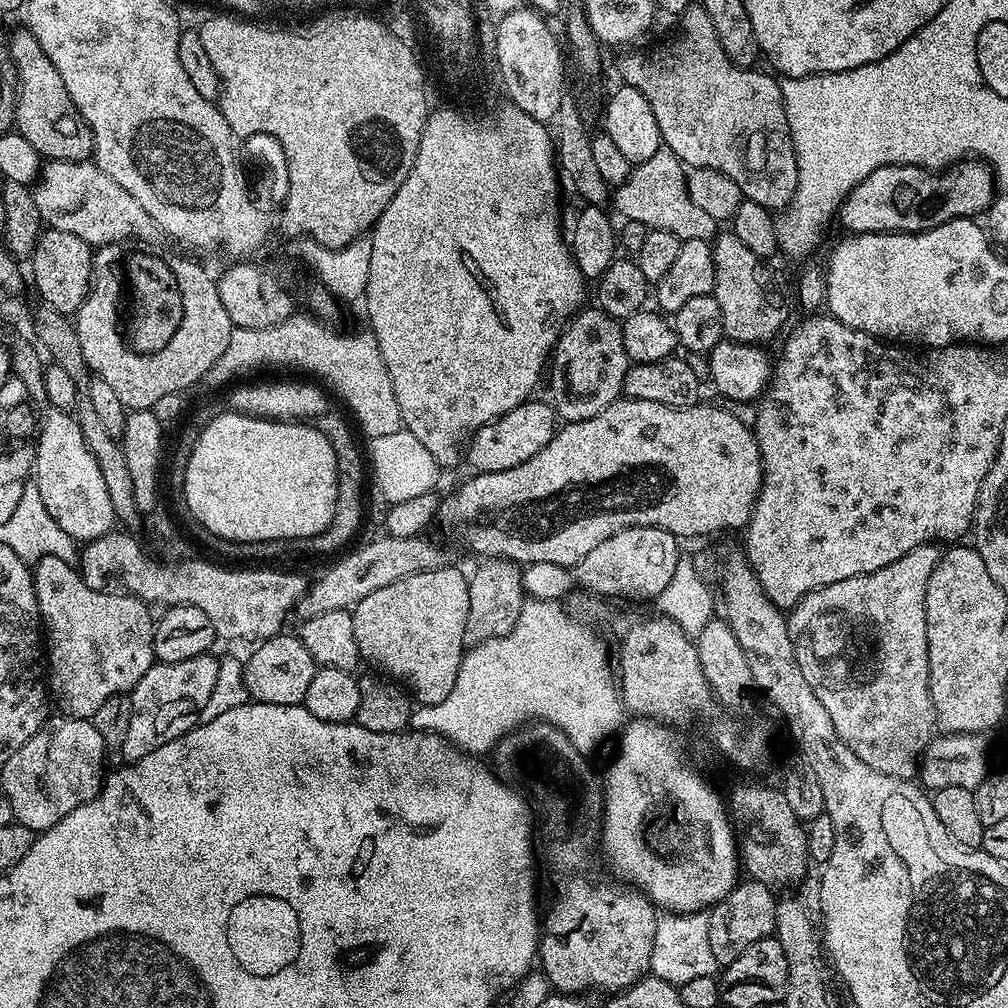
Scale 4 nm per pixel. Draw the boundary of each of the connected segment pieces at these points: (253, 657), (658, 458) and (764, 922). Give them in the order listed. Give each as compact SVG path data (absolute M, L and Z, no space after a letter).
M299 635L272 636L268 640L259 641L253 648L256 649L243 661L245 690L249 697L258 704L303 704L318 665L314 658L310 658L310 650L302 646Z
M621 398L594 418L565 423L522 466L472 474L457 492L441 499L438 524L456 536L465 535L465 542L480 558L513 560L521 566L554 562L571 569L594 546L627 528L661 528L677 538L743 529L752 517L763 481L756 433L734 413L711 408L707 402L695 408L671 408Z
M748 878L737 883L735 888L726 894L718 903L713 904L707 913L710 926L710 950L714 954L717 965L726 966L734 962L742 953L754 946L754 942L769 939L776 930L777 893L769 885Z

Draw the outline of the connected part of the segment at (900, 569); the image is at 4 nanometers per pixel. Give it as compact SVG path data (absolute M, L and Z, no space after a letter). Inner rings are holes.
M935 543L923 544L898 558L898 562L882 566L882 570L822 586L802 597L786 616L802 675L810 682L810 690L814 690L818 702L822 702L830 718L834 718L840 737L850 745L855 745L856 739L869 740L872 744L900 744L896 756L905 759L905 766L912 769L917 767L917 758L924 755L930 741L928 724L924 720L936 719L928 689L926 638L926 586L942 555L941 549L936 548L939 547ZM904 719L920 721L916 728L908 728Z

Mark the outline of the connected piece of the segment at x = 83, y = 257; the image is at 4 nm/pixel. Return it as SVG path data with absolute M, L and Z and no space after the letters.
M48 228L41 231L40 240L32 251L32 280L36 283L36 292L44 299L43 303L55 311L75 314L92 287L93 245L82 242L78 234L66 234L66 230Z

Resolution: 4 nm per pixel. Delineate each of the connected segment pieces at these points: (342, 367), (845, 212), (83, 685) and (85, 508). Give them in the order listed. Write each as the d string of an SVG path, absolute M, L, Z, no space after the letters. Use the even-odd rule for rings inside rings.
M293 314L287 320L265 328L233 327L230 342L226 342L226 350L222 350L222 358L218 358L218 362L214 362L214 366L210 366L205 374L203 387L223 389L241 378L251 377L248 375L259 368L297 368L300 372L309 372L312 375L309 377L319 381L337 401L340 399L352 411L365 437L382 438L382 434L401 431L402 421L398 398L394 398L394 382L390 378L390 370L386 370L375 334L371 330L364 330L348 332L343 336L327 328L324 325L327 323L311 315L303 315Z
M965 158L944 171L919 168L913 164L891 164L874 170L844 199L838 220L848 227L849 233L857 232L925 232L934 226L942 226L951 220L976 218L987 213L994 199L994 177L991 168L979 158Z
M43 556L41 560L35 561L34 571L32 572L32 585L36 591L38 598L38 610L40 611L40 623L43 631L46 633L46 684L50 689L51 699L61 708L65 717L73 720L86 720L92 717L94 710L98 710L98 706L102 706L102 702L106 702L106 698L114 698L115 696L123 696L131 693L136 687L138 681L142 678L142 674L146 674L146 670L150 670L154 663L152 654L152 630L154 624L150 620L148 613L148 605L137 596L129 596L127 592L121 590L119 592L99 592L90 586L86 586L86 582L80 576L79 571L69 561L62 558L54 558L53 556Z
M49 407L47 411L45 416L43 413L34 442L34 486L38 494L42 494L42 503L50 518L54 518L72 540L87 542L102 538L113 531L117 519L98 462L82 436L75 415L63 408Z

